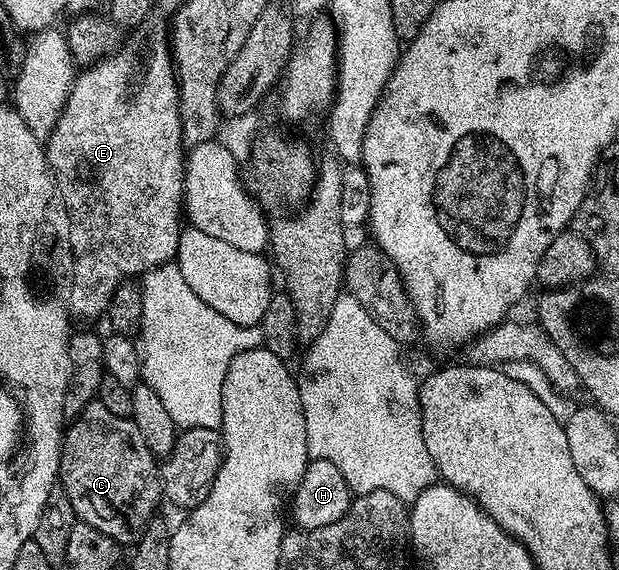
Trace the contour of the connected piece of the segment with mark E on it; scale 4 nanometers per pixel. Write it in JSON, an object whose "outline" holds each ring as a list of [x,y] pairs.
{"outline":[[[150,31],[143,39],[132,40],[127,47],[126,44],[119,46],[113,55],[107,55],[105,59],[99,59],[98,62],[79,70],[74,82],[70,84],[70,92],[60,117],[50,136],[44,140],[50,174],[54,176],[54,184],[58,186],[58,196],[62,198],[70,218],[70,251],[74,254],[74,273],[70,277],[72,289],[69,314],[71,316],[79,315],[82,319],[101,320],[112,301],[112,293],[116,293],[121,283],[141,277],[147,271],[171,262],[179,254],[178,238],[182,235],[182,223],[184,227],[184,144],[182,118],[178,112],[178,77],[167,39],[167,32],[165,35],[162,31]]]}

